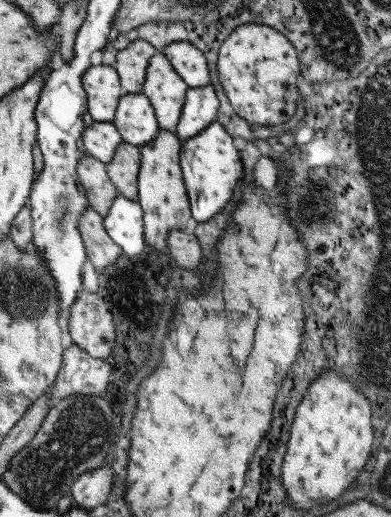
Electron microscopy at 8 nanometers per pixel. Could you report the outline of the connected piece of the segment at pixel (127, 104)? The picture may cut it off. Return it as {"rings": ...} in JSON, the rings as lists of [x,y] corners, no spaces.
{"rings":[[[125,93],[117,105],[113,125],[124,143],[141,148],[159,134],[158,119],[149,98],[143,93]]]}

